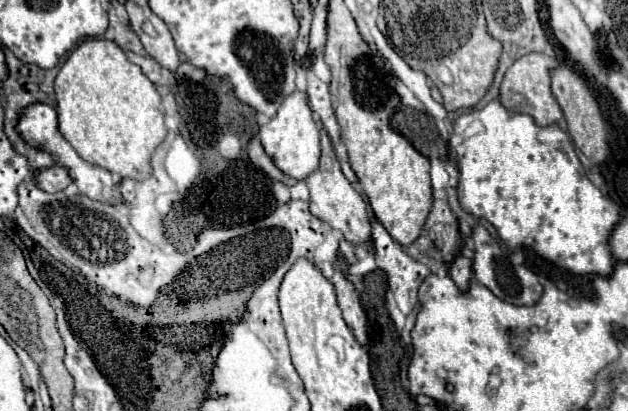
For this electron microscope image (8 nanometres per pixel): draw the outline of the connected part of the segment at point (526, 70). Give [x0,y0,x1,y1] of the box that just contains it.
[501,52,563,126]

